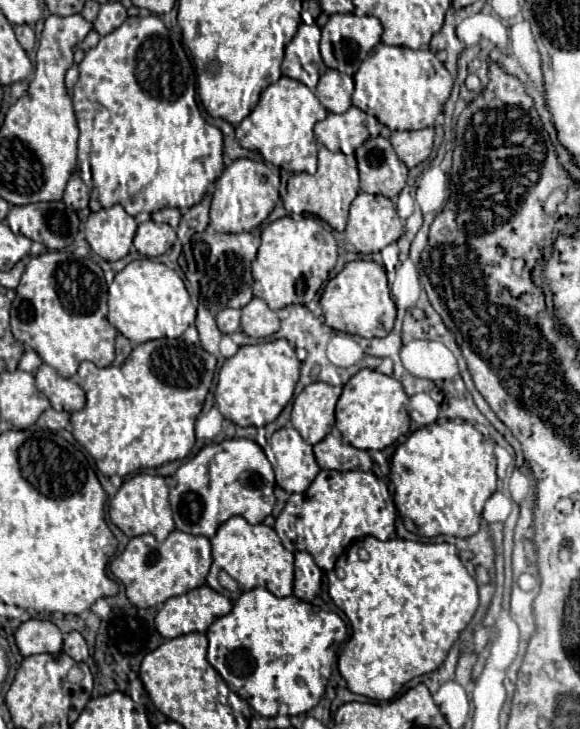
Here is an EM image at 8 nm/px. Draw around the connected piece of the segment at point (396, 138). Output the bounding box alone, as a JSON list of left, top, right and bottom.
[391,128,433,168]

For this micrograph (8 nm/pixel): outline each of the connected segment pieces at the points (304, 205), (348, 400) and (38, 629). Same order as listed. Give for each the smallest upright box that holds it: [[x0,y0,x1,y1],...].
[[285,146,359,232],[335,370,409,450],[15,620,63,656]]

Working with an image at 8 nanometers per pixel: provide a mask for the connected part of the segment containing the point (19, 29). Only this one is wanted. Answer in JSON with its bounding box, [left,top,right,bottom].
[13,24,35,52]

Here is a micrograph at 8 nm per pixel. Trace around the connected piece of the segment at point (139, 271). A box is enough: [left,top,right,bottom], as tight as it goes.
[107,258,197,344]

